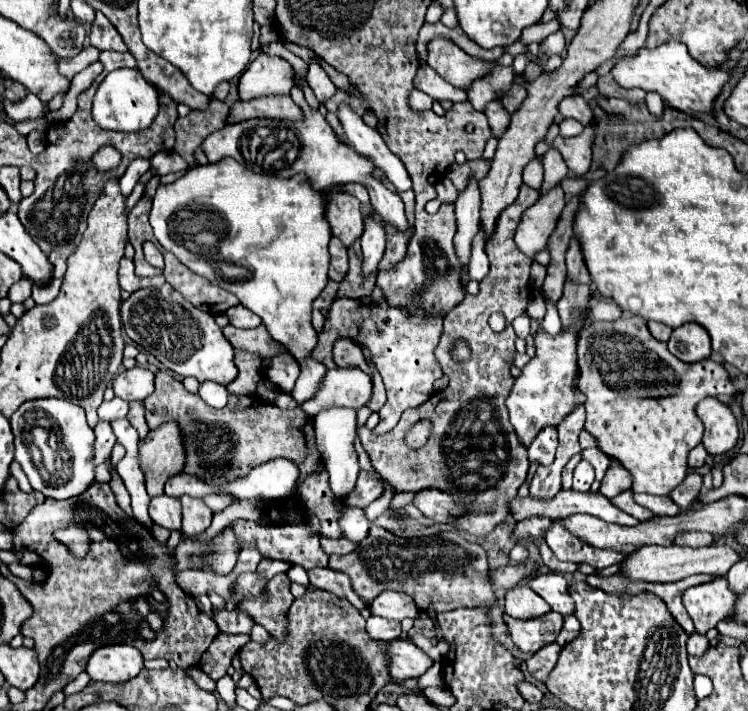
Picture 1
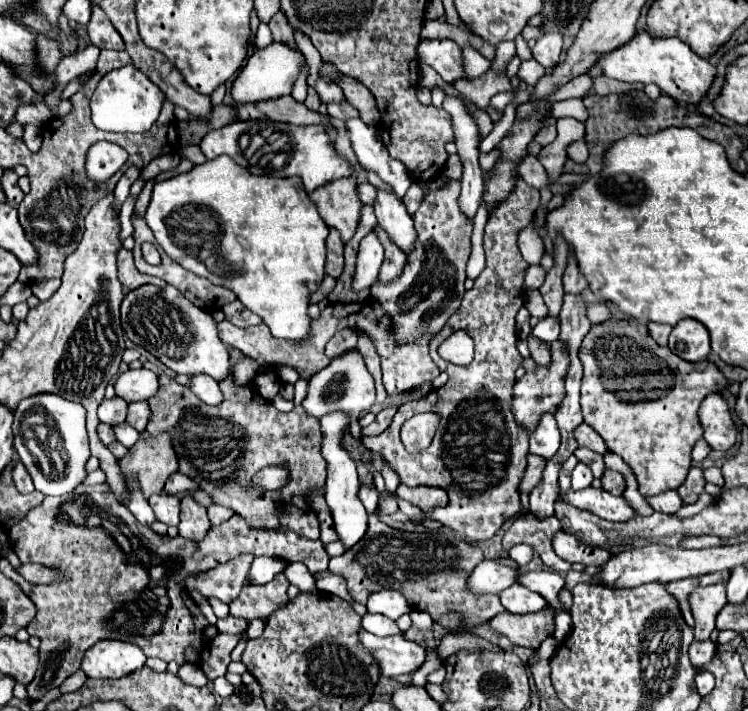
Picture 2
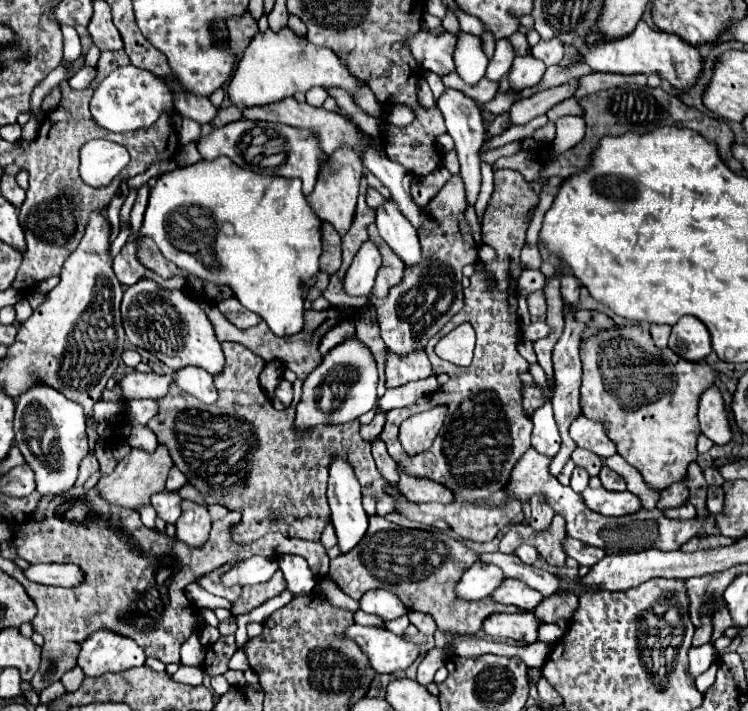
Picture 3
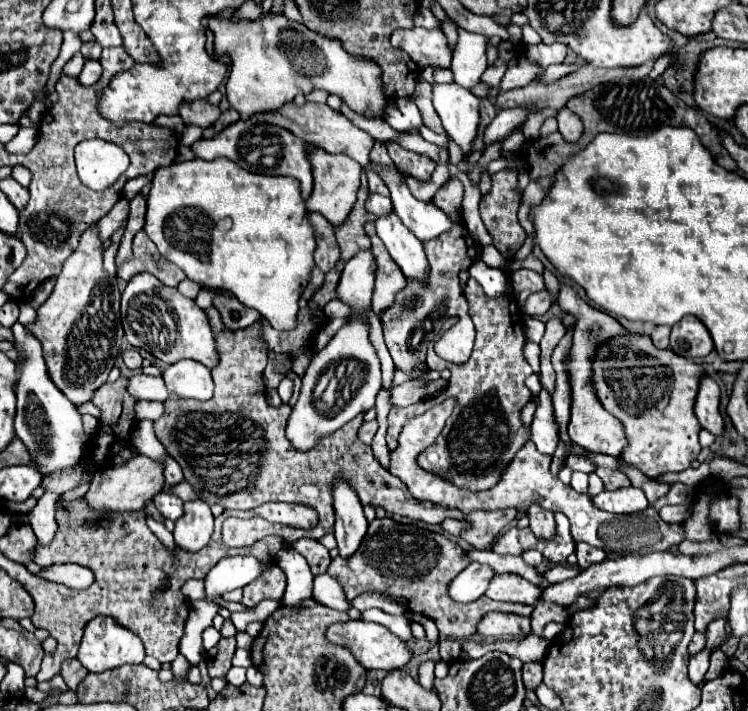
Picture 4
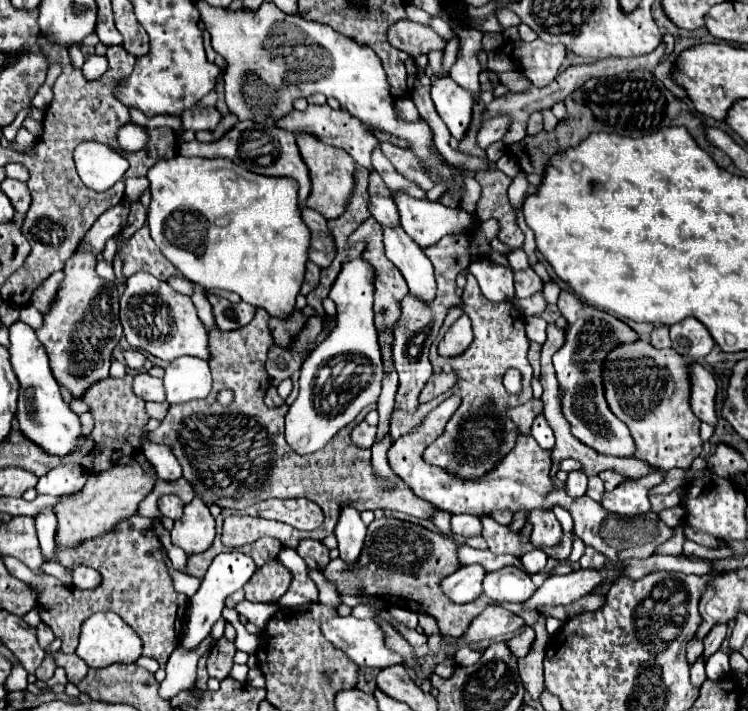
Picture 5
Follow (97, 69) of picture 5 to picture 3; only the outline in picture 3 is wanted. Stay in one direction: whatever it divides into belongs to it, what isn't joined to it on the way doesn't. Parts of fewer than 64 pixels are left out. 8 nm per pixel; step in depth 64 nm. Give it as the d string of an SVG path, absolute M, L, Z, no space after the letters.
M84 66L78 74L74 74L74 76L68 80L68 84L70 84L72 88L82 90L82 88L88 88L94 78L96 78L96 68L94 68L94 66Z

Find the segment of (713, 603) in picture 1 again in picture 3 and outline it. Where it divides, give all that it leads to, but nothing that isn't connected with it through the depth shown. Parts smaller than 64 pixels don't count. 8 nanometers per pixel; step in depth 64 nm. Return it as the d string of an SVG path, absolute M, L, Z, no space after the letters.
M704 610L702 626L696 630L696 634L694 634L694 638L692 638L692 646L698 648L698 646L710 642L710 634L712 634L712 622L710 622L710 616L706 616L706 610Z

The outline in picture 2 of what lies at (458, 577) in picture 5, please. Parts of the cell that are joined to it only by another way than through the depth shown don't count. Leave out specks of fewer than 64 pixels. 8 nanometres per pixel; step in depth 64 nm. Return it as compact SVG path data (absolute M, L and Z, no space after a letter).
M482 560L468 576L466 590L470 594L498 594L514 584L514 572L496 560Z

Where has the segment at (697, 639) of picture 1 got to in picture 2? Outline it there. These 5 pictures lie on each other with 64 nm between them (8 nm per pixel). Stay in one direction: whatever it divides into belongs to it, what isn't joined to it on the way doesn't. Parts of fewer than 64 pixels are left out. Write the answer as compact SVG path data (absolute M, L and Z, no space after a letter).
M712 640L692 642L690 644L690 662L692 662L694 670L700 672L714 658L714 652L716 652L716 644Z

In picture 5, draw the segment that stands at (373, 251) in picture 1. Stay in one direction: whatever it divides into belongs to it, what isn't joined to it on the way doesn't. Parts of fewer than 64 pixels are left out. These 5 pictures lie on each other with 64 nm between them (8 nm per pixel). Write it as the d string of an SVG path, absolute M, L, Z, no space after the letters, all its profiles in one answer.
M362 258L346 262L328 292L328 298L336 304L336 326L302 362L300 394L286 414L286 442L298 454L324 448L338 430L380 396L382 358L372 316L372 292L374 270Z

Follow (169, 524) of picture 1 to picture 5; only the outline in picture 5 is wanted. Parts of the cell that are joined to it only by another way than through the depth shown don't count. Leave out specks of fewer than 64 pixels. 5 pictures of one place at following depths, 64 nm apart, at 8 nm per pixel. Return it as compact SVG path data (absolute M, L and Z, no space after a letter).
M174 494L160 496L160 500L158 500L158 510L162 512L162 516L168 516L172 520L178 520L182 516L182 508L184 508L182 500Z

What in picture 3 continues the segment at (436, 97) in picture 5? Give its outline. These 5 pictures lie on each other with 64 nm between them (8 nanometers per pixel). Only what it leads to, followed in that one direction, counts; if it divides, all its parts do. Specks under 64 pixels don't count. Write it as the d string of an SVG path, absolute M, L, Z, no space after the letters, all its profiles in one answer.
M446 88L444 94L436 100L436 106L444 116L446 130L452 136L458 158L460 158L460 176L462 176L464 186L466 186L466 200L468 200L468 204L474 204L476 198L478 198L478 192L480 192L480 158L478 158L478 150L484 144L482 110L480 110L480 106L474 98L466 96L460 90L454 90L454 88Z

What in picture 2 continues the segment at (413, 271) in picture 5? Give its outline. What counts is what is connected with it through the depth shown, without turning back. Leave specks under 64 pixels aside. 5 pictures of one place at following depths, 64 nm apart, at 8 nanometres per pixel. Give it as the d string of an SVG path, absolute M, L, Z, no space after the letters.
M378 190L378 198L374 202L378 226L382 226L390 240L408 256L414 252L416 242L416 230L412 216L406 212L406 206L394 196Z

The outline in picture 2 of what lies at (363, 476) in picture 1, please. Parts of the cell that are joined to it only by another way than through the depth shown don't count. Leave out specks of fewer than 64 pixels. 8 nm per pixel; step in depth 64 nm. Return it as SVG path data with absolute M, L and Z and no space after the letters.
M360 486L360 500L364 504L364 508L372 514L376 510L376 504L378 504L378 490L376 488L366 488L366 486Z

